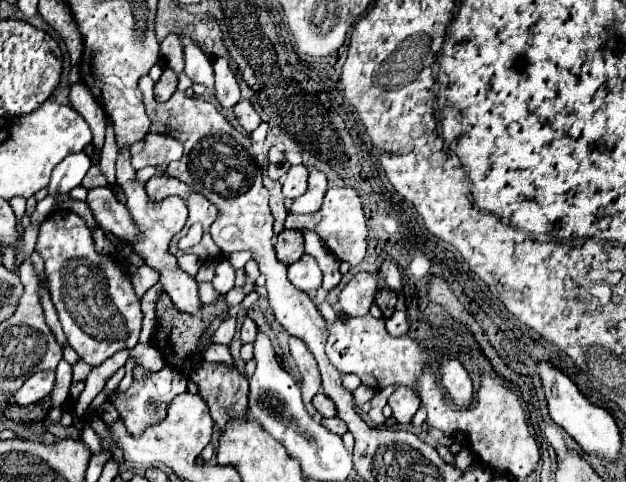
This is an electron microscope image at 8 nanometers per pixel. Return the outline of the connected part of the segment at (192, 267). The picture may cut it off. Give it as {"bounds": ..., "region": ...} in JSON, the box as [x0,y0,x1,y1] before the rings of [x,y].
{"bounds":[178,255,200,275],"region":[[[182,255],[180,259],[178,259],[178,267],[182,269],[182,271],[186,271],[188,275],[196,275],[198,273],[198,267],[200,267],[200,259],[196,257],[196,255]]]}

